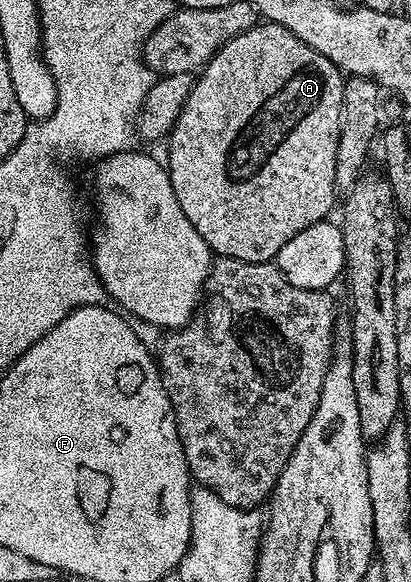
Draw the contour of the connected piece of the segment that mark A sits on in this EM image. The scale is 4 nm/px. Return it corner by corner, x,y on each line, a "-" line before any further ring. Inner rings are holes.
267,21
257,22
246,33
226,41
195,76
192,92
166,139
166,166
182,213
217,256
273,262
278,249
294,233
331,216
328,214
338,198
334,165
338,161
344,80
340,68
322,53
310,49
290,29

